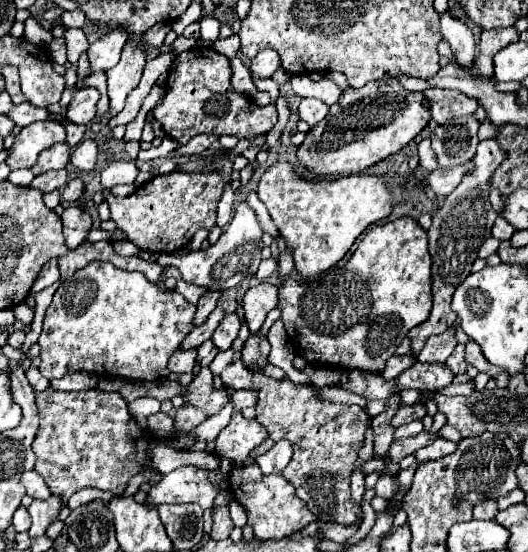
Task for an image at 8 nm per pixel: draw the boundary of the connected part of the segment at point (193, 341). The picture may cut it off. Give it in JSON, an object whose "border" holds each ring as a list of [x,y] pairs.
{"border":[[[213,309],[213,313],[207,317],[207,321],[203,325],[197,325],[181,343],[181,347],[199,347],[203,341],[211,339],[211,335],[215,333],[215,329],[219,327],[221,319],[225,317],[225,311],[223,309]]]}

